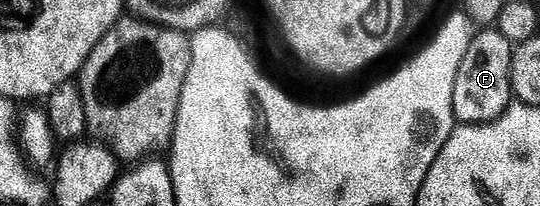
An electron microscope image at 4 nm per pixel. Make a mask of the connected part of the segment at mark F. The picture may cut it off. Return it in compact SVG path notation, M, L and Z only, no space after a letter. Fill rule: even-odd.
M498 29L476 30L473 41L469 45L469 53L465 53L465 61L461 61L461 69L457 69L457 81L453 81L453 113L460 124L492 123L501 117L513 102L511 90L511 53L513 45L509 37L505 37Z

